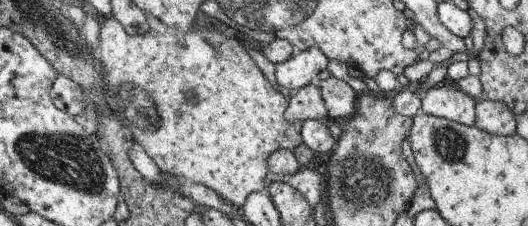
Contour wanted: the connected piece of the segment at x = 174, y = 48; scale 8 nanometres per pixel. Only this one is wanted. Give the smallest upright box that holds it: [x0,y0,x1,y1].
[98,16,303,208]

